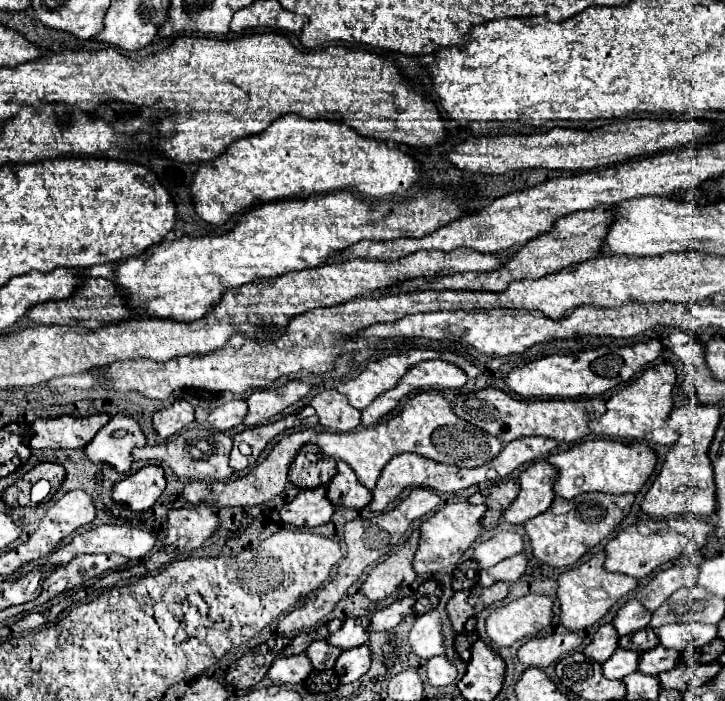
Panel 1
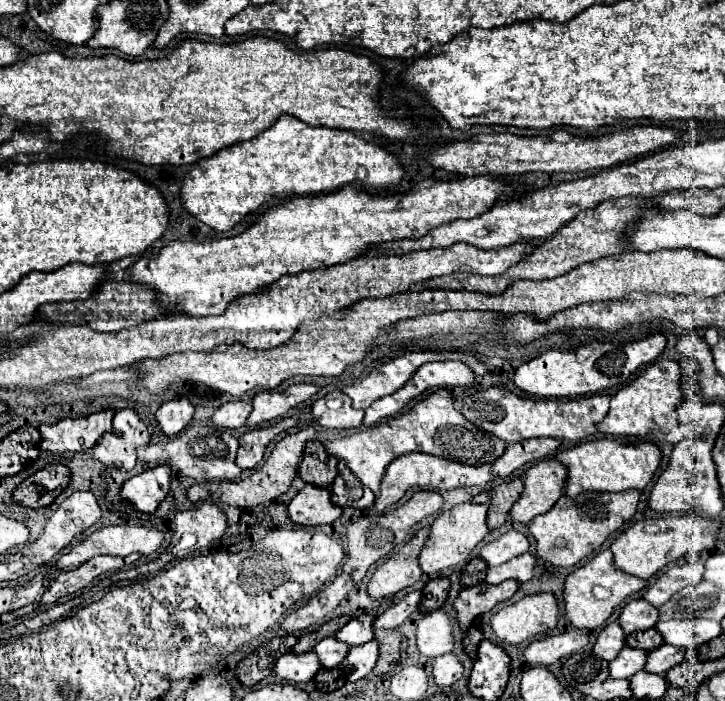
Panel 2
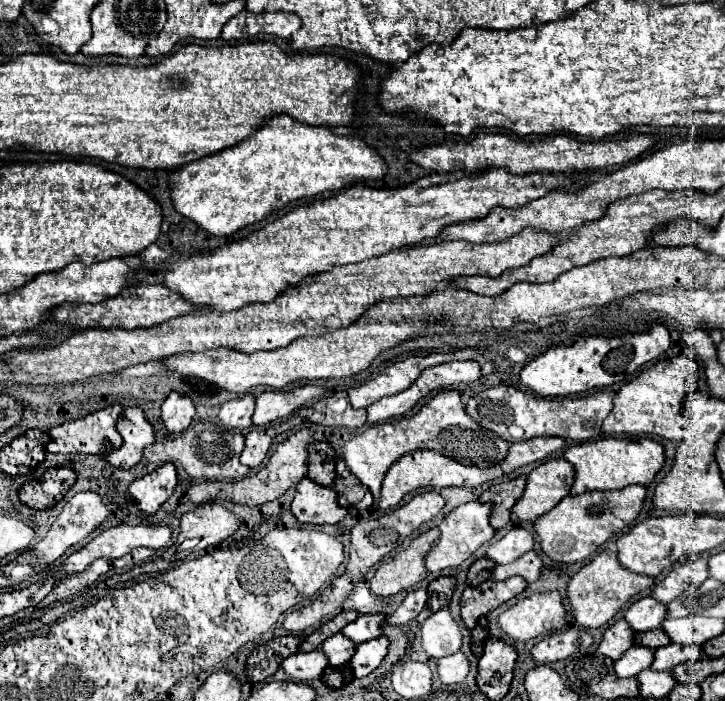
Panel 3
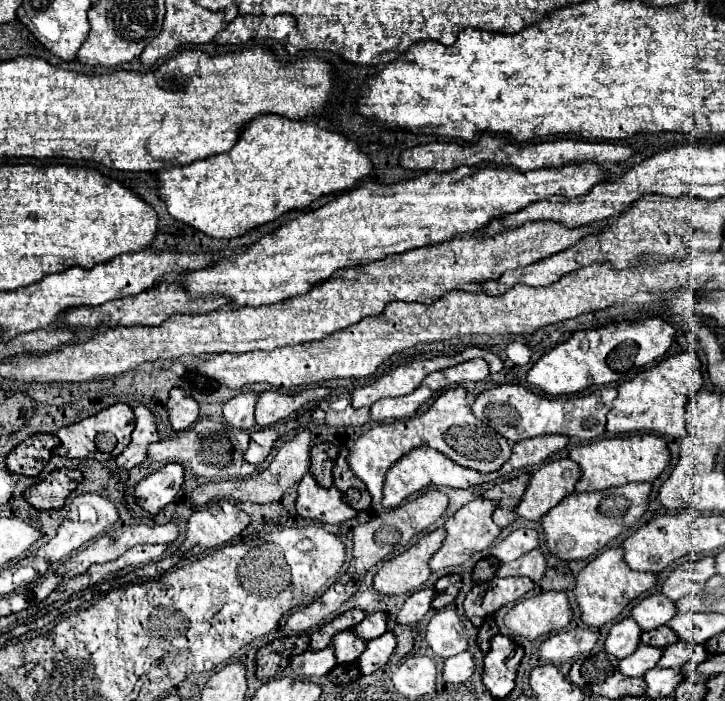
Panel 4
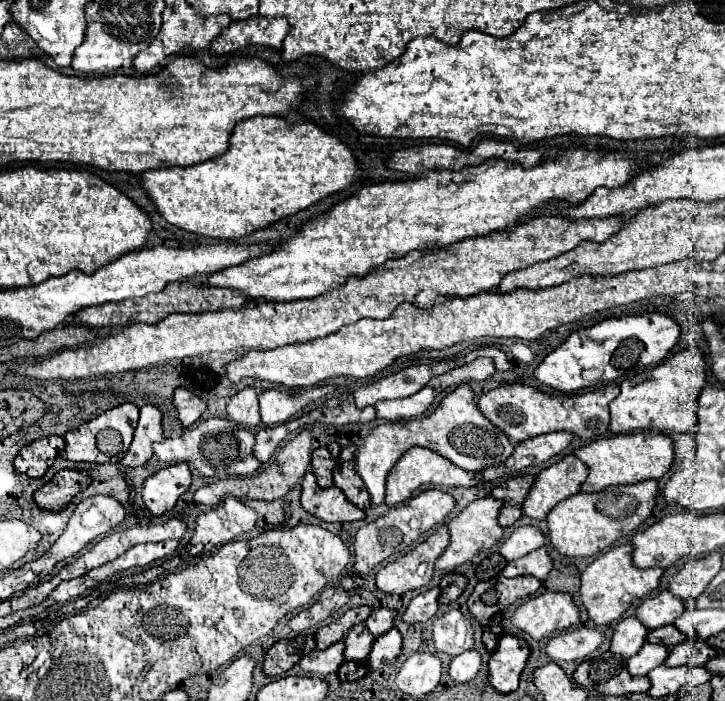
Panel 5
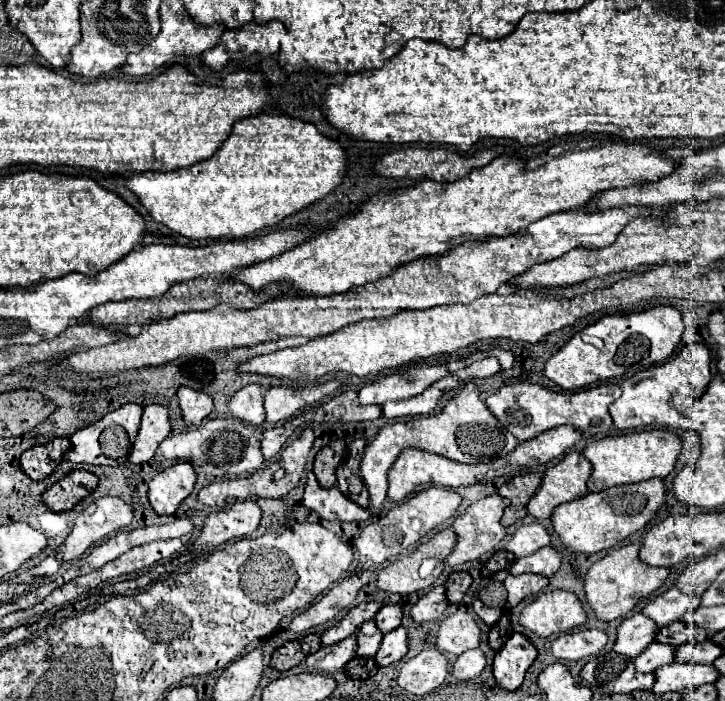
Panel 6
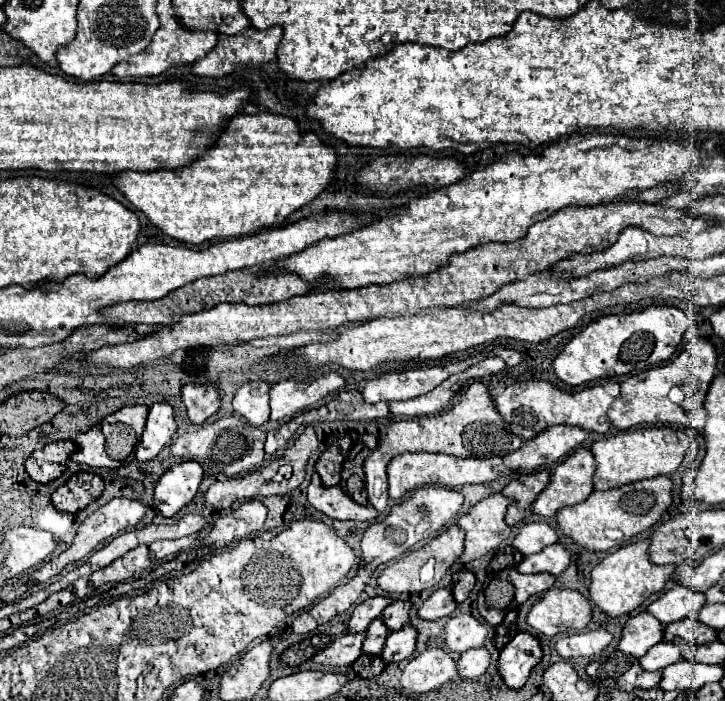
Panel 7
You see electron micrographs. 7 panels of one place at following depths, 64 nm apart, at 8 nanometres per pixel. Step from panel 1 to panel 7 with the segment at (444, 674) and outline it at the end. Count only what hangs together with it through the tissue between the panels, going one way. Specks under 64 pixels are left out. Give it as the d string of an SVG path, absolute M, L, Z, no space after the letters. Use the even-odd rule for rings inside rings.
M476 648L460 654L458 660L458 674L462 678L478 678L490 666L490 652L486 648Z

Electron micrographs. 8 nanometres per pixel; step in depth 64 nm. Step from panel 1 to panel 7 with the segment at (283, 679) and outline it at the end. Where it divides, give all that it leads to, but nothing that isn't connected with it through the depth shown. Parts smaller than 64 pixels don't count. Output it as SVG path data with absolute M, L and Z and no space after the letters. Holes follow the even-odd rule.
M364 632L362 634L340 634L332 640L328 648L318 652L312 662L328 668L348 668L352 662L358 660L362 654L362 644L364 644Z

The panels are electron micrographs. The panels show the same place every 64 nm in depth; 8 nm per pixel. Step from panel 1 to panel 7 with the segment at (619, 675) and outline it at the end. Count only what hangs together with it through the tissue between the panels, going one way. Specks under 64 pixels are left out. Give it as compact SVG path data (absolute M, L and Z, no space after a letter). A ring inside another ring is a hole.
M660 642L646 656L640 658L640 664L644 670L664 670L666 666L678 662L684 658L686 644L672 644L672 642Z

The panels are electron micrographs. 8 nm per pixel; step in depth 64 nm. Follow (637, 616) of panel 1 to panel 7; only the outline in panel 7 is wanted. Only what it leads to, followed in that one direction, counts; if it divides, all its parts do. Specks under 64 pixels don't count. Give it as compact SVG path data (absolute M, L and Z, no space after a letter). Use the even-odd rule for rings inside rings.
M674 586L670 592L662 594L656 602L648 606L648 612L656 616L664 626L676 620L698 616L700 608L706 604L702 592L692 592L688 586Z

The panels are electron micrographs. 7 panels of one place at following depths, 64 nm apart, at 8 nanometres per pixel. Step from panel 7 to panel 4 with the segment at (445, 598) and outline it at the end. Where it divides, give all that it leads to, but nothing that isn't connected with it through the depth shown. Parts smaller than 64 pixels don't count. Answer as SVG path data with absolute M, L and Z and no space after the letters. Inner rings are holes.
M424 588L420 592L414 592L402 606L398 614L400 624L416 624L420 622L430 610L432 610L432 600L434 600L434 588Z

